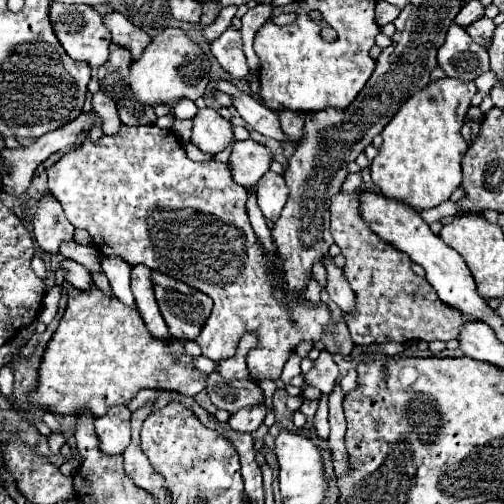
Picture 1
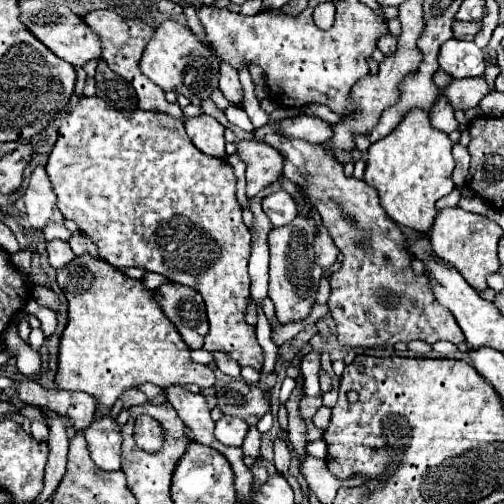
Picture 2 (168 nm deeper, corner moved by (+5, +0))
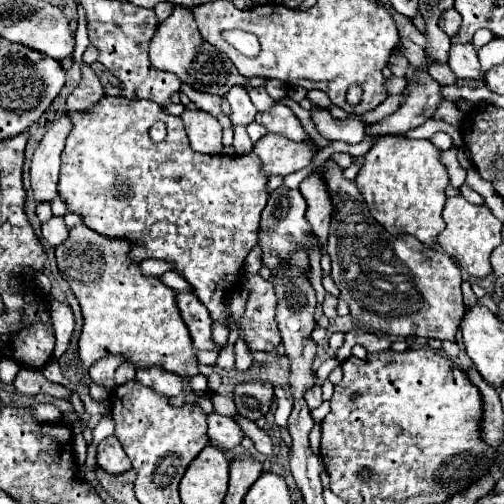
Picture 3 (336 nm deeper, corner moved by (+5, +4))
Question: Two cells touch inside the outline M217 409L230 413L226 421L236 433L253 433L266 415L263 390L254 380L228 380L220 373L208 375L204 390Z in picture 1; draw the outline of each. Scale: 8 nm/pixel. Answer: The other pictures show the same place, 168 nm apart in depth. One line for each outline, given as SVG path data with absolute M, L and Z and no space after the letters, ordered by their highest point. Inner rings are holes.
M220 373L208 375L204 390L217 409L225 410L230 414L239 409L264 404L263 390L254 380L228 380Z
M265 404L244 407L244 409L239 409L236 413L230 414L229 420L226 423L236 433L251 434L263 423L265 415Z

